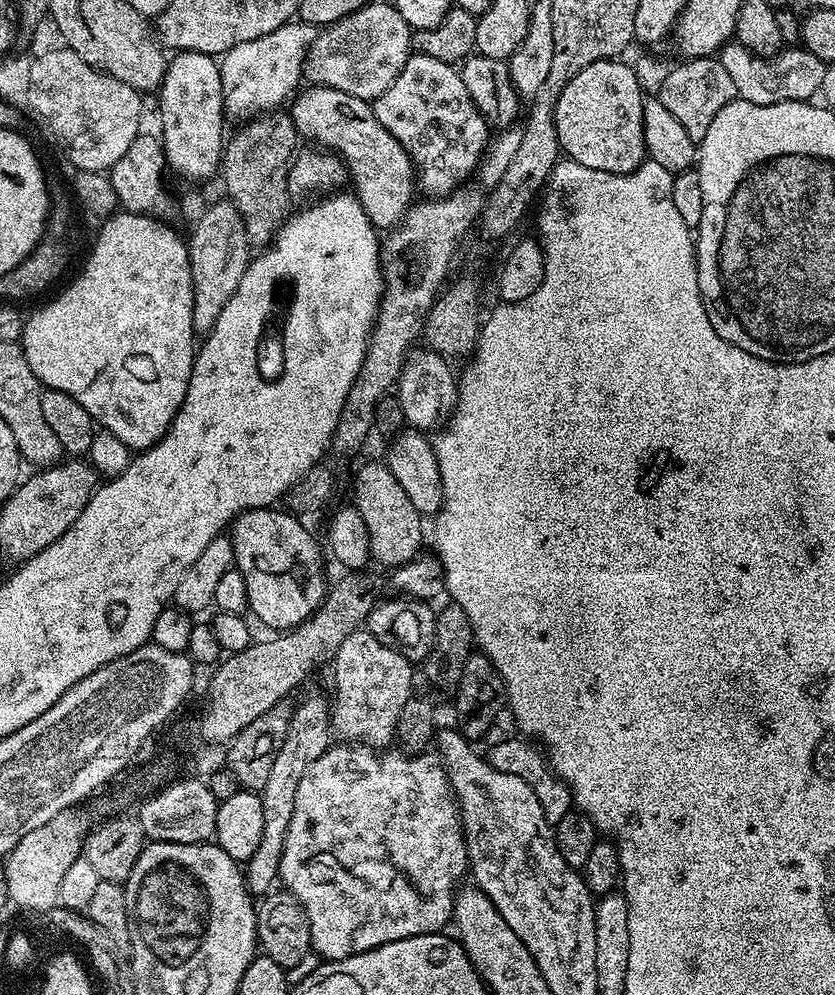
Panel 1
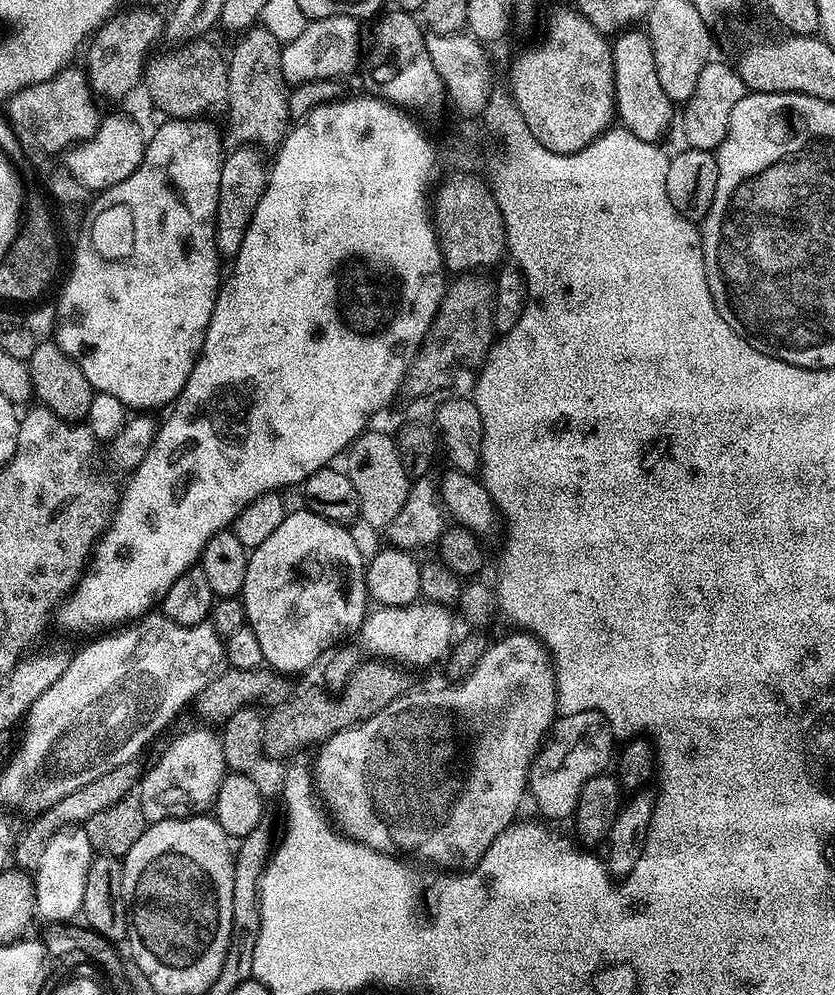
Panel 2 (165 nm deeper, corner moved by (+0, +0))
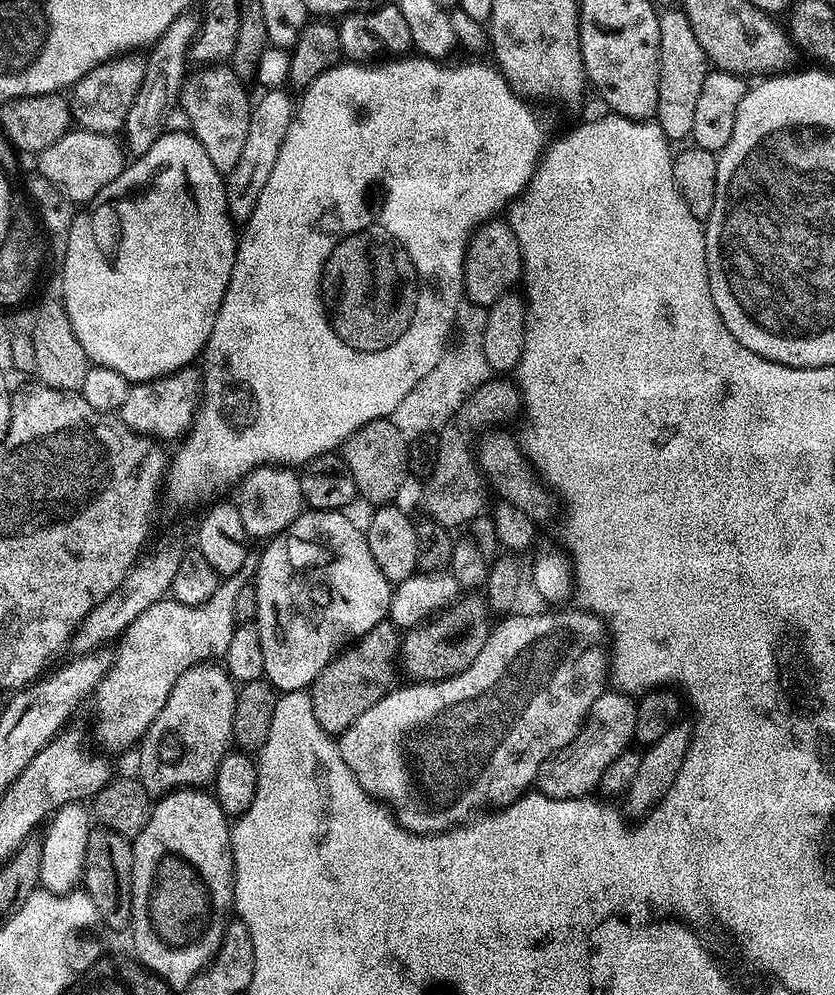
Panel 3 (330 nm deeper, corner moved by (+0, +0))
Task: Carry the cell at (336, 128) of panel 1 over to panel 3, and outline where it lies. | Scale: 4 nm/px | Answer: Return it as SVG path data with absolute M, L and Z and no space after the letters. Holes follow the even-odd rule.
M493 218L477 229L468 244L468 258L464 262L464 294L467 303L487 310L492 304L513 291L521 283L524 274L524 259L514 238L514 230L507 219Z

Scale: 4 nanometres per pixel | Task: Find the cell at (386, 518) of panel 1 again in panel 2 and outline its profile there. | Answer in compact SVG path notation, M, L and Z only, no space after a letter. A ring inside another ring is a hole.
M365 430L348 445L346 471L350 482L354 482L354 490L358 490L359 519L365 520L372 528L387 529L390 522L402 510L408 497L410 479L399 461L396 441L384 432Z

